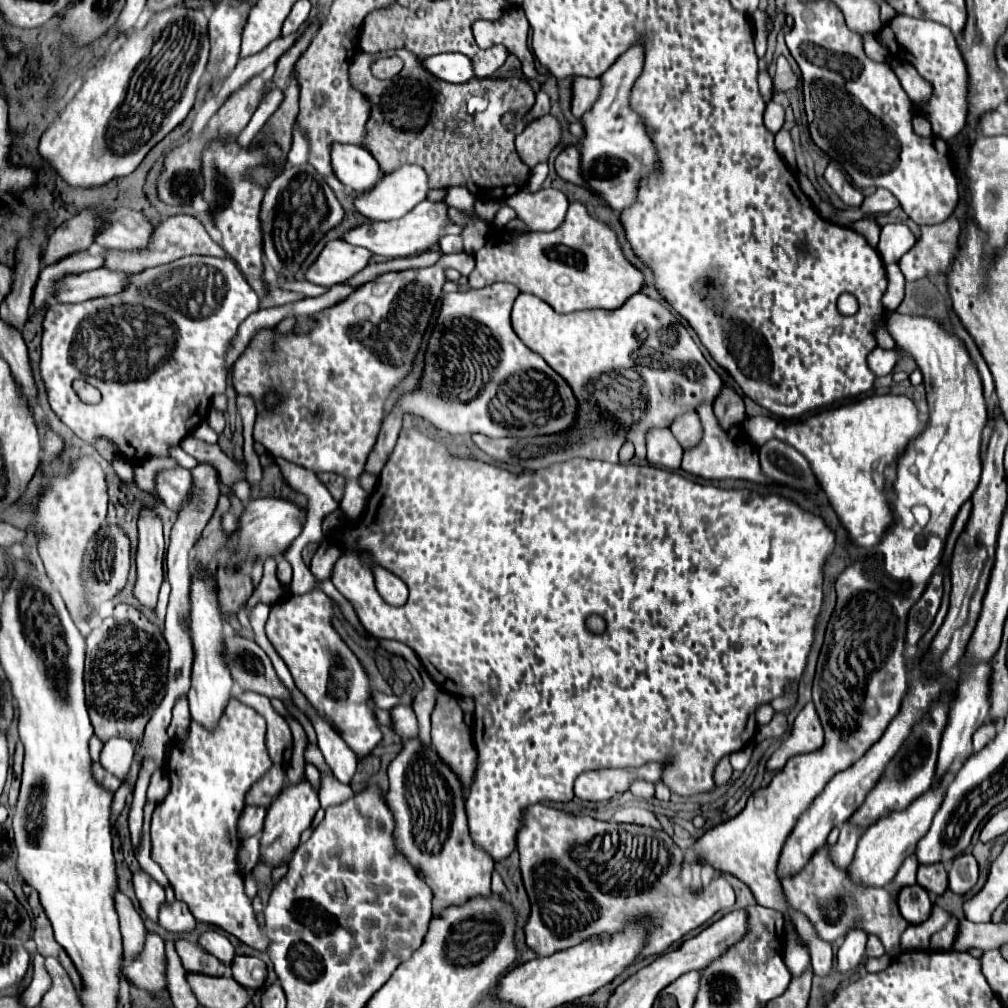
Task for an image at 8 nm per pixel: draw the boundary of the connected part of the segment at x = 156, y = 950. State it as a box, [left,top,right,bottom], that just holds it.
[121,930,165,992]

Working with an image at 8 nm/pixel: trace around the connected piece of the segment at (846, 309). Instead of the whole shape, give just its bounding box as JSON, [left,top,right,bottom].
[837,294,859,316]

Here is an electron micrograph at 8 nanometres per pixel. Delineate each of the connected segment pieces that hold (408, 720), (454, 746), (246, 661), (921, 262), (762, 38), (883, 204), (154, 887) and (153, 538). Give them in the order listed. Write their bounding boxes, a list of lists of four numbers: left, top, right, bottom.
[[391,706,419,736],[431,692,477,788],[227,636,291,700],[899,216,959,280],[751,10,769,58],[861,188,899,214],[133,870,165,922],[133,510,163,610]]

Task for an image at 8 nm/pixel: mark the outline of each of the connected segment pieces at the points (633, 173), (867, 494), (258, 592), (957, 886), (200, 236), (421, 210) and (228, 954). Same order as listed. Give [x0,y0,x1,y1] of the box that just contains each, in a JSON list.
[[581,42,659,212],[745,396,925,546],[246,558,283,612],[949,854,977,896],[107,216,225,270],[343,200,453,258],[199,930,235,964]]

